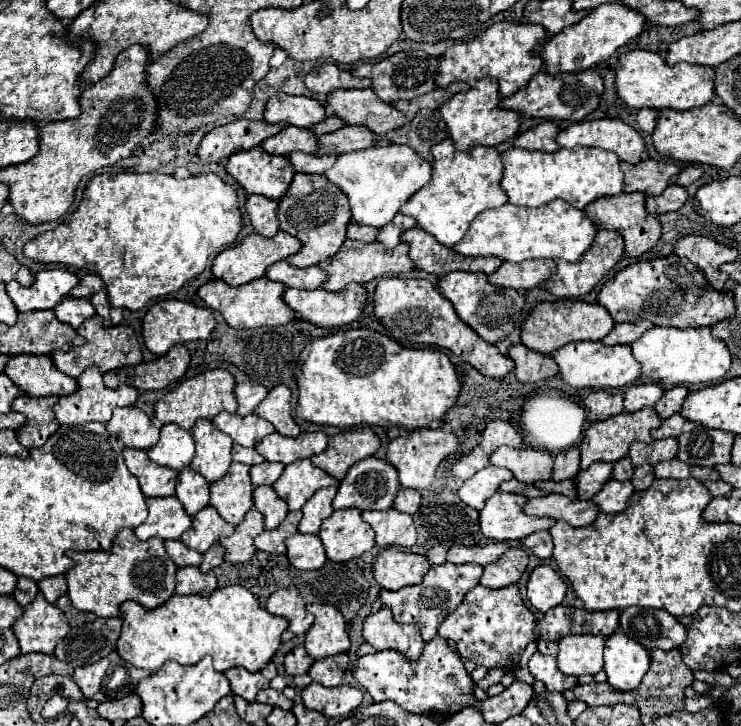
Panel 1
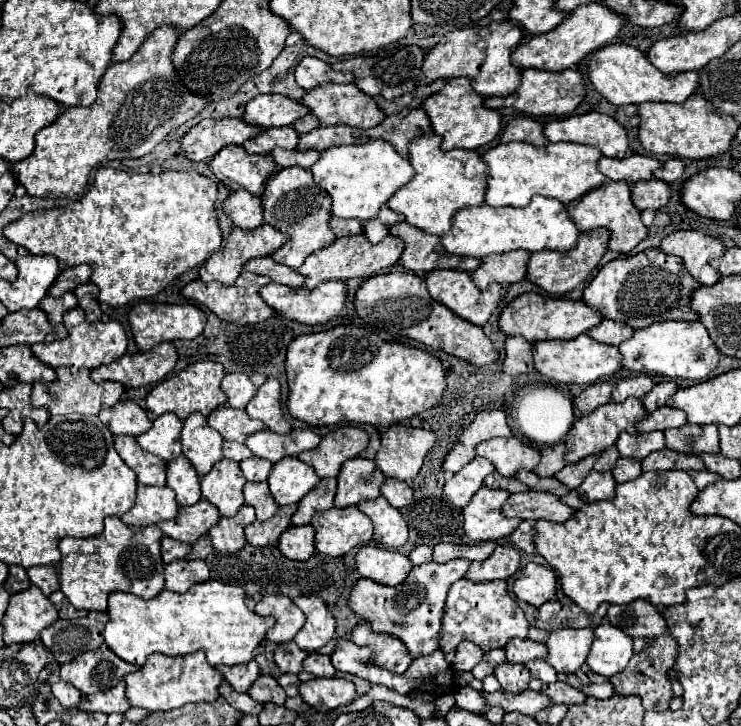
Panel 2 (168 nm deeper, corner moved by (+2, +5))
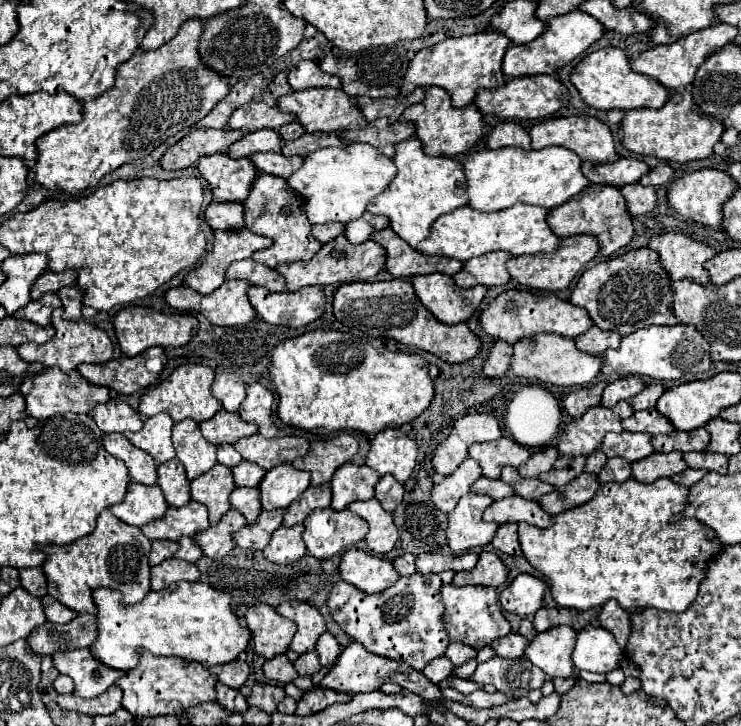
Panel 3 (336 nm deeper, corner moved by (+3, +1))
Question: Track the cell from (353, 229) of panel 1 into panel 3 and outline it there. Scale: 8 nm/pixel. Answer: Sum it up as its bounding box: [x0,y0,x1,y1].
[313,222,343,244]

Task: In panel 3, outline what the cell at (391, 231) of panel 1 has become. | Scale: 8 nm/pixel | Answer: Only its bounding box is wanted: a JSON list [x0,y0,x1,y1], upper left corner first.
[343,216,373,244]

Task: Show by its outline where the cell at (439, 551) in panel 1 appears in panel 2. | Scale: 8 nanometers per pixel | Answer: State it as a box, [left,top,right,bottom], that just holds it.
[408,546,432,564]

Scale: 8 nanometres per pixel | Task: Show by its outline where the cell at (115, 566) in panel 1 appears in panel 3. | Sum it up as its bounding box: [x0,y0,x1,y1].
[43,510,151,614]

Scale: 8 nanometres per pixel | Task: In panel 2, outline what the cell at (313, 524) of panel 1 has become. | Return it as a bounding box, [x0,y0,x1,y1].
[292,478,336,526]

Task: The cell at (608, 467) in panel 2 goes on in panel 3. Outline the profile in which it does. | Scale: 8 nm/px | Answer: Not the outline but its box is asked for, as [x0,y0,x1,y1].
[585,450,607,474]

